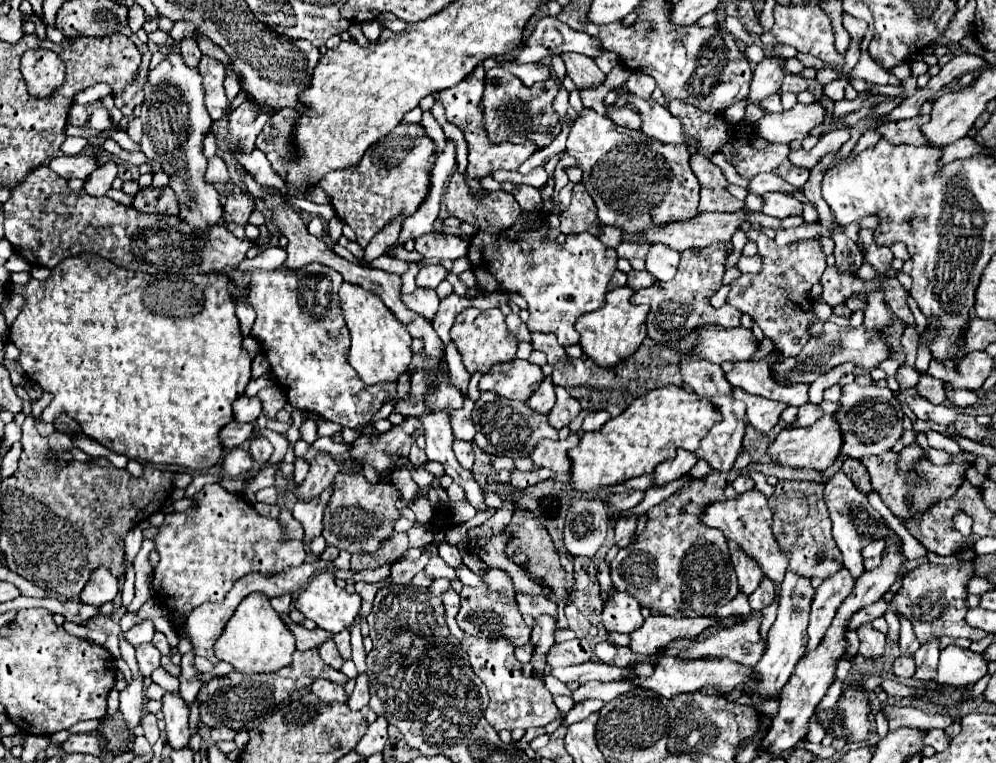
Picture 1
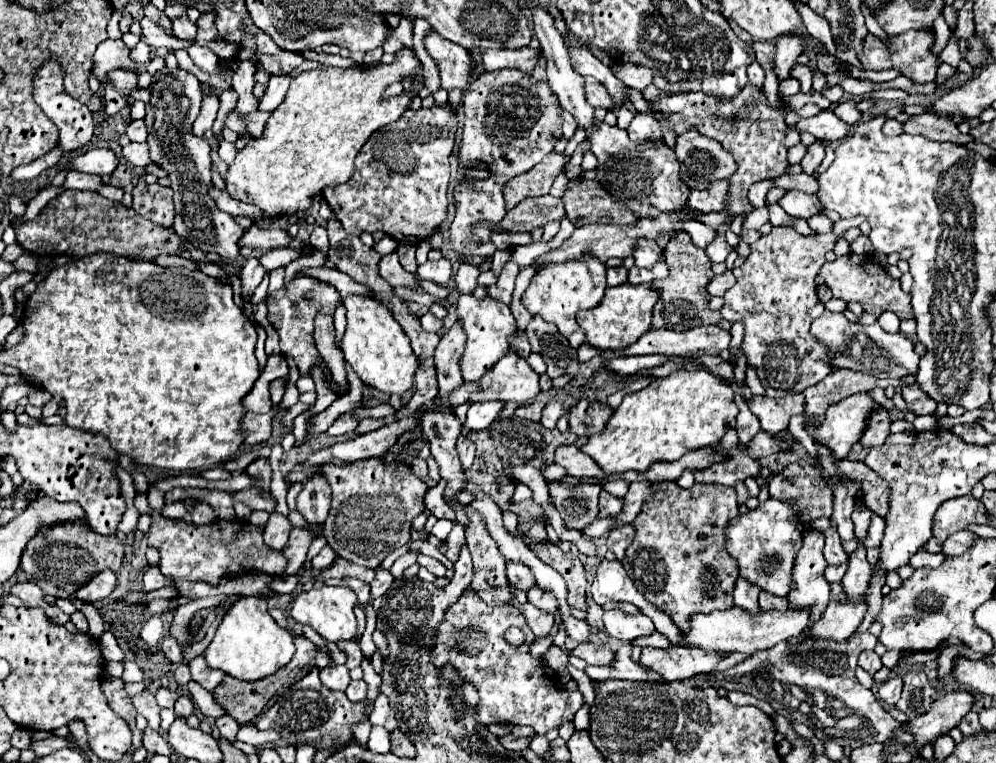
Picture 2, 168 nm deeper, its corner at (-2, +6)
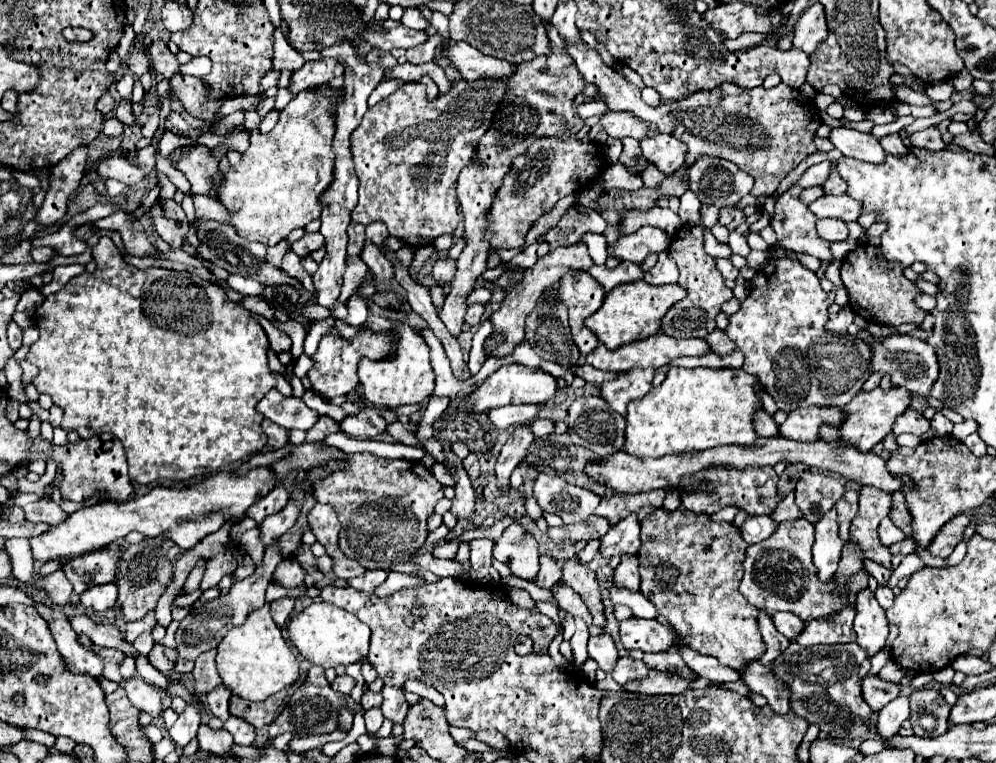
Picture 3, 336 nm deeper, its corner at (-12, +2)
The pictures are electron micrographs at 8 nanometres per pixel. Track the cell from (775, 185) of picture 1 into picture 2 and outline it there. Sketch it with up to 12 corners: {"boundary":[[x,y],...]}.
{"boundary":[[806,173],[782,175],[772,179],[774,187],[816,193],[816,177]]}

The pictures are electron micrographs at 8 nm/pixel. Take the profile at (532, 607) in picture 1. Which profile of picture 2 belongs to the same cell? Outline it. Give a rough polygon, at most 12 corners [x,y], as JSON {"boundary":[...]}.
{"boundary":[[506,561],[510,585],[524,591],[536,585],[526,565]]}

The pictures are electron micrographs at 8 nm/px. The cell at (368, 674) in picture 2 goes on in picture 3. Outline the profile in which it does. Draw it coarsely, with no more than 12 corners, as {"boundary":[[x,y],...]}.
{"boundary":[[380,709],[364,713],[366,729],[376,733],[382,727],[384,715]]}

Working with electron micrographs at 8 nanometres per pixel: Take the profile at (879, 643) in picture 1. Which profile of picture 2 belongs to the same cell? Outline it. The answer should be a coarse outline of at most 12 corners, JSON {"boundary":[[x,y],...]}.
{"boundary":[[862,651],[858,665],[874,675],[882,667],[878,653]]}

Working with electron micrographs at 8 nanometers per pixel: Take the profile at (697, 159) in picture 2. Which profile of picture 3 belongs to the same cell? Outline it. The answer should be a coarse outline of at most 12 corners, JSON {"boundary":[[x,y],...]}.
{"boundary":[[718,157],[690,167],[690,189],[706,205],[736,205],[748,173]]}

